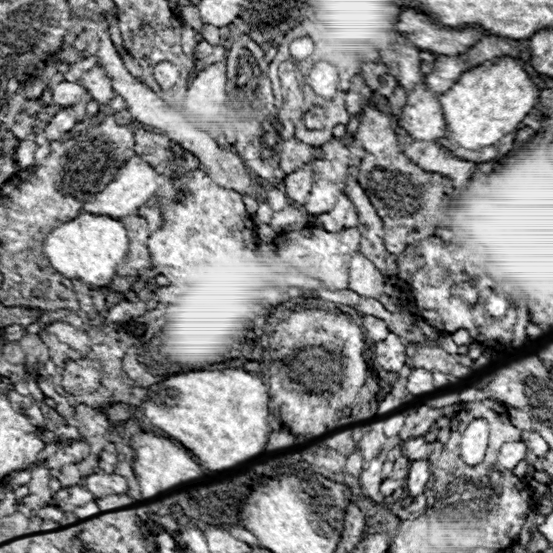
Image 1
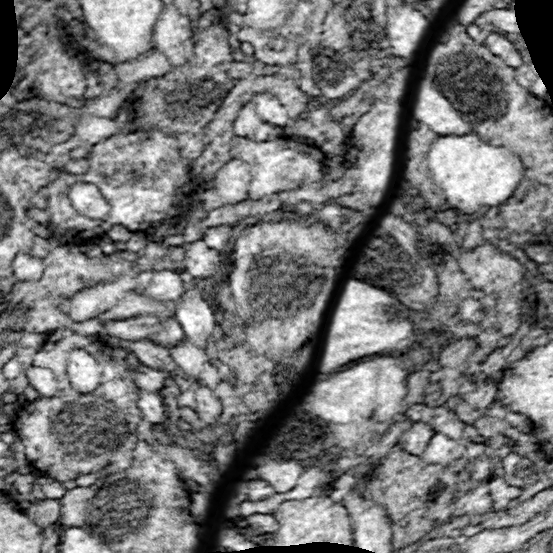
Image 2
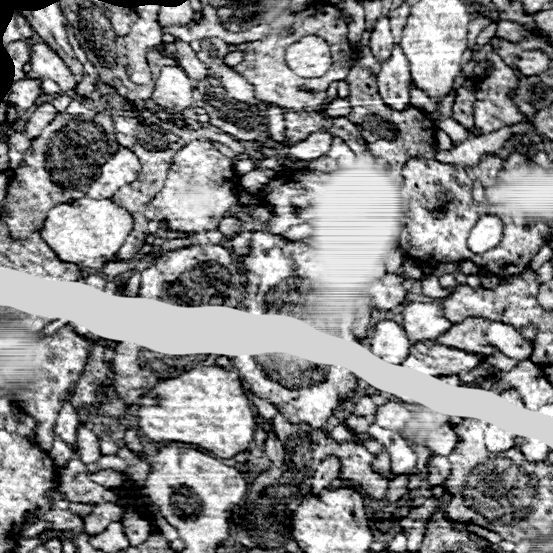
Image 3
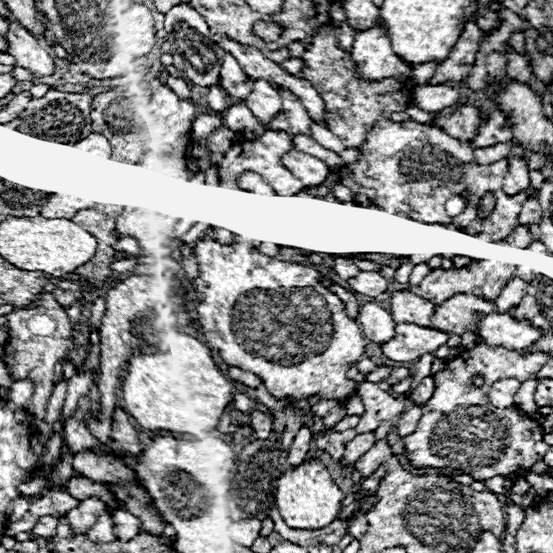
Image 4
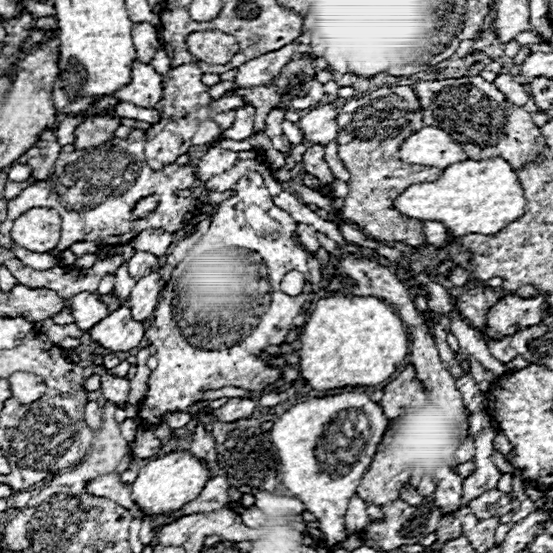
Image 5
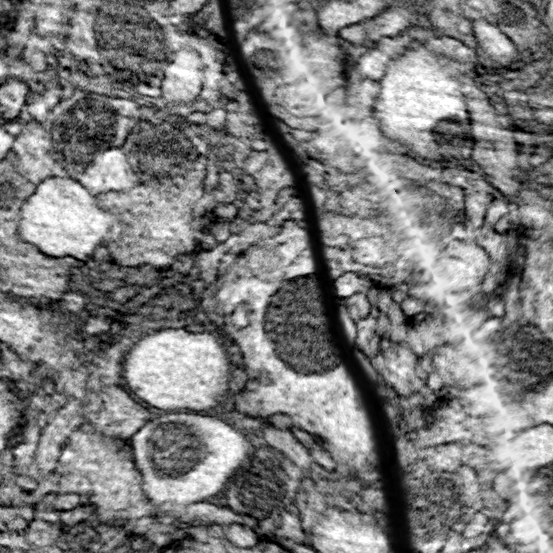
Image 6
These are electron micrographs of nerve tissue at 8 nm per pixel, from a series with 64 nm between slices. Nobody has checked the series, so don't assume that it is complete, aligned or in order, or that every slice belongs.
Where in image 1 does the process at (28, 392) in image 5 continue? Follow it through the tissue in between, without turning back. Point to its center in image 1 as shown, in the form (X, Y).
(512, 454)

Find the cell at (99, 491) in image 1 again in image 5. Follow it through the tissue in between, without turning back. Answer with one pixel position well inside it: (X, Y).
(448, 497)

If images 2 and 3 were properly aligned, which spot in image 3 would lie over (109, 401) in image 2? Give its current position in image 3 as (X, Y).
(480, 464)

